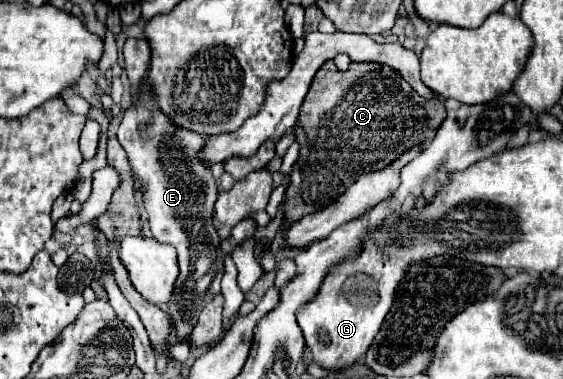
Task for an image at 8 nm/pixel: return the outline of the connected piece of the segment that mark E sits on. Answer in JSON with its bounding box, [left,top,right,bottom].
[118,81,224,341]

